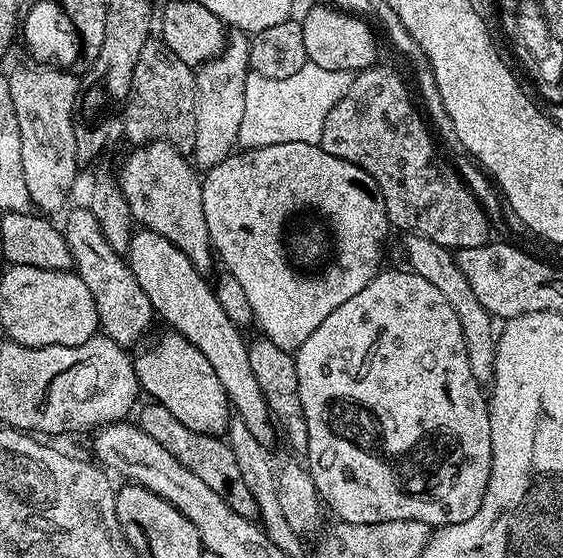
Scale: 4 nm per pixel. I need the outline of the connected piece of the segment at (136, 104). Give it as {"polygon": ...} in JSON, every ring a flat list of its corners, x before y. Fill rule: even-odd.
{"polygon":[[161,40,144,44,132,76,130,93,124,99,122,130,131,147,148,142,167,142,189,155,196,144,195,71,176,56]]}

